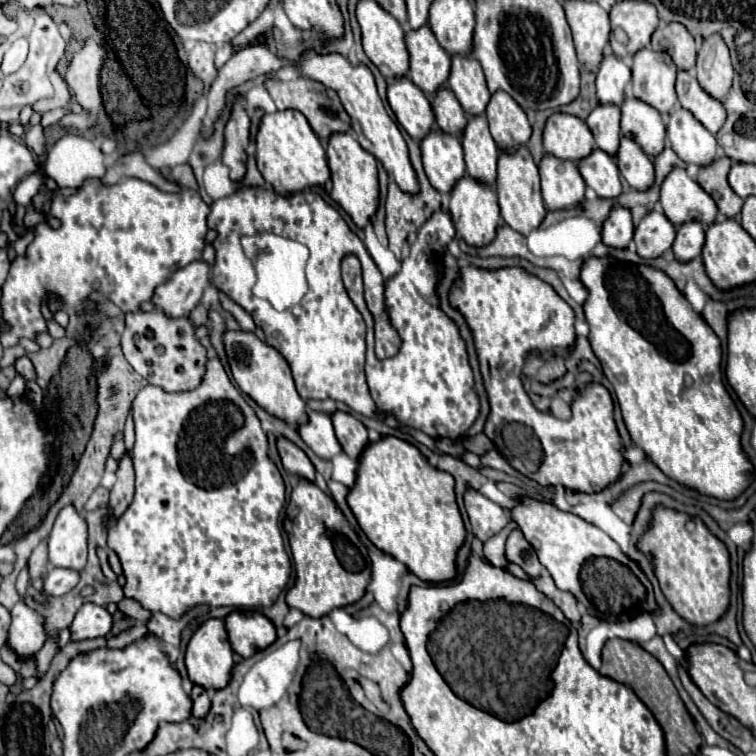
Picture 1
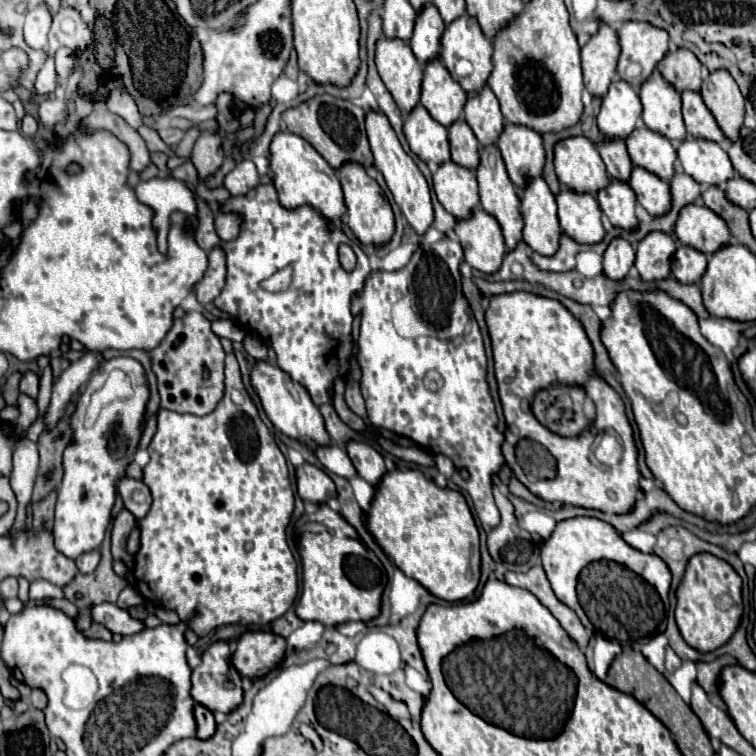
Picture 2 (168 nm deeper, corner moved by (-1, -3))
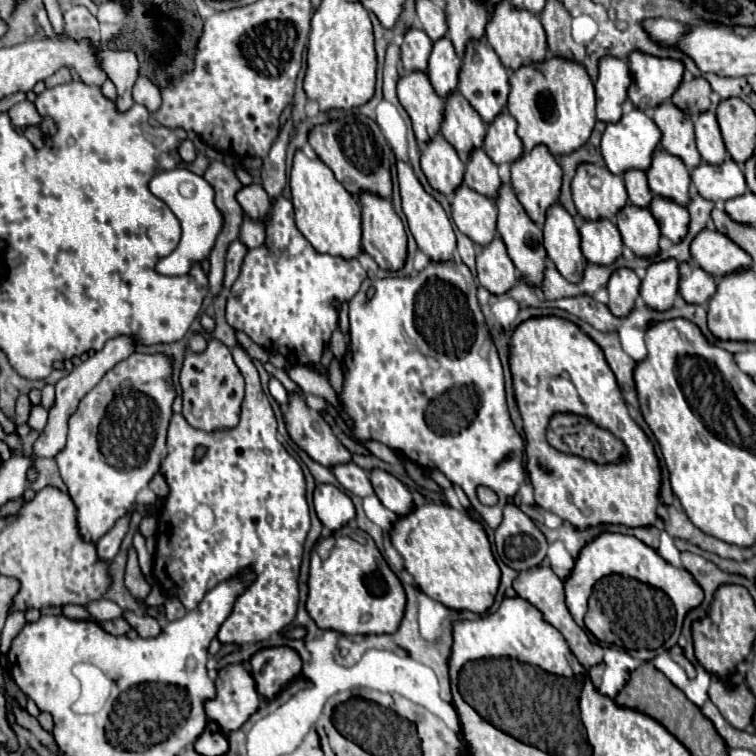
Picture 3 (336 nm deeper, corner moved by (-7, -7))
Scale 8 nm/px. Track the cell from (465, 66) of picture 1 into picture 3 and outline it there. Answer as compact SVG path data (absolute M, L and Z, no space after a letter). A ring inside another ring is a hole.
M502 112L486 132L486 142L484 142L484 152L492 158L494 164L512 164L518 158L522 158L522 140L516 134L514 118L510 118L508 112Z

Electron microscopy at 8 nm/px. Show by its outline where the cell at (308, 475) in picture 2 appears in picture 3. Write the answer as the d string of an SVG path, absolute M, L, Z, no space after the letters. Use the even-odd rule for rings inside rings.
M318 484L314 490L314 508L320 522L336 532L356 518L356 510L352 500L332 484Z

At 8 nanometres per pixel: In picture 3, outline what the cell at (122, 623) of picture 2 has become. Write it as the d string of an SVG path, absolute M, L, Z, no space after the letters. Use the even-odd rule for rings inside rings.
M124 612L124 618L130 622L130 626L142 638L152 638L152 636L160 634L160 624L154 618L150 618L150 616L138 616L134 612Z

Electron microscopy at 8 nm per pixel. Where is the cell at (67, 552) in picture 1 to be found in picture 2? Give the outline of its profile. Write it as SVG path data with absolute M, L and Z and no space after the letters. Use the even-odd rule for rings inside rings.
M112 358L104 362L90 378L86 392L78 400L78 410L72 416L72 426L76 430L74 444L64 452L64 480L58 490L56 516L54 516L54 544L66 558L76 560L88 550L98 550L104 538L104 530L110 518L110 508L114 504L114 480L132 462L136 444L142 434L144 404L148 400L148 384L142 366L132 358ZM112 370L122 370L130 378L132 396L126 400L116 400L100 410L90 410L90 400L96 390L100 390Z

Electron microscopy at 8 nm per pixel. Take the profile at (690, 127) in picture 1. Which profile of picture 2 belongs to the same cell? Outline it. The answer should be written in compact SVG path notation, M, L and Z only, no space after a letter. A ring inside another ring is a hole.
M688 134L684 142L678 144L676 154L684 172L698 184L720 186L734 174L728 154L716 142L704 142L702 138L692 138Z

